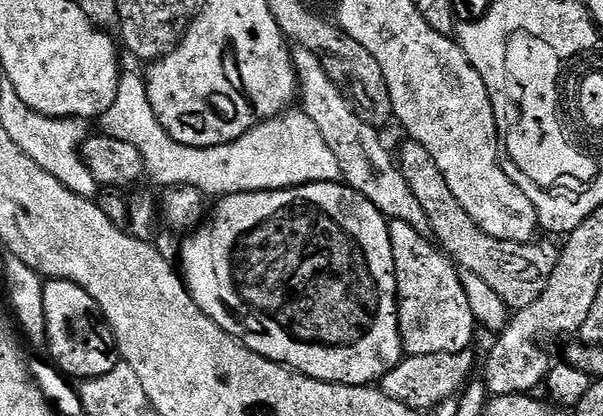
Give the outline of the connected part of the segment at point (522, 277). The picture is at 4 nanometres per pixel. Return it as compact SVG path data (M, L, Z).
M408 138L405 141L400 156L398 152L398 167L413 191L414 198L418 199L422 210L426 212L435 241L463 271L482 278L482 282L486 282L486 286L490 286L490 290L494 290L494 294L498 294L498 298L502 298L509 309L517 312L530 307L538 294L546 290L546 282L550 282L550 276L554 274L554 266L560 257L557 245L536 244L537 242L519 244L486 234L459 205L454 194L450 193L437 163L430 157L430 152L417 140Z

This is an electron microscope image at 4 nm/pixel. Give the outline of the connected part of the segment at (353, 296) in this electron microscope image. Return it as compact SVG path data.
M333 182L331 184L301 184L299 188L280 188L276 192L239 192L233 196L226 196L215 201L216 209L211 209L210 215L203 221L202 226L197 227L191 234L183 237L184 245L180 248L180 264L182 269L182 279L188 286L194 302L206 313L213 322L224 332L229 332L235 340L240 341L252 352L257 352L262 358L273 360L276 364L283 364L304 376L309 376L315 380L324 380L328 384L354 384L357 386L372 386L380 381L405 355L400 337L400 327L398 326L398 310L396 309L396 267L394 266L394 250L390 242L388 233L389 221L371 204L362 194L358 194L353 188L348 187L343 182Z

